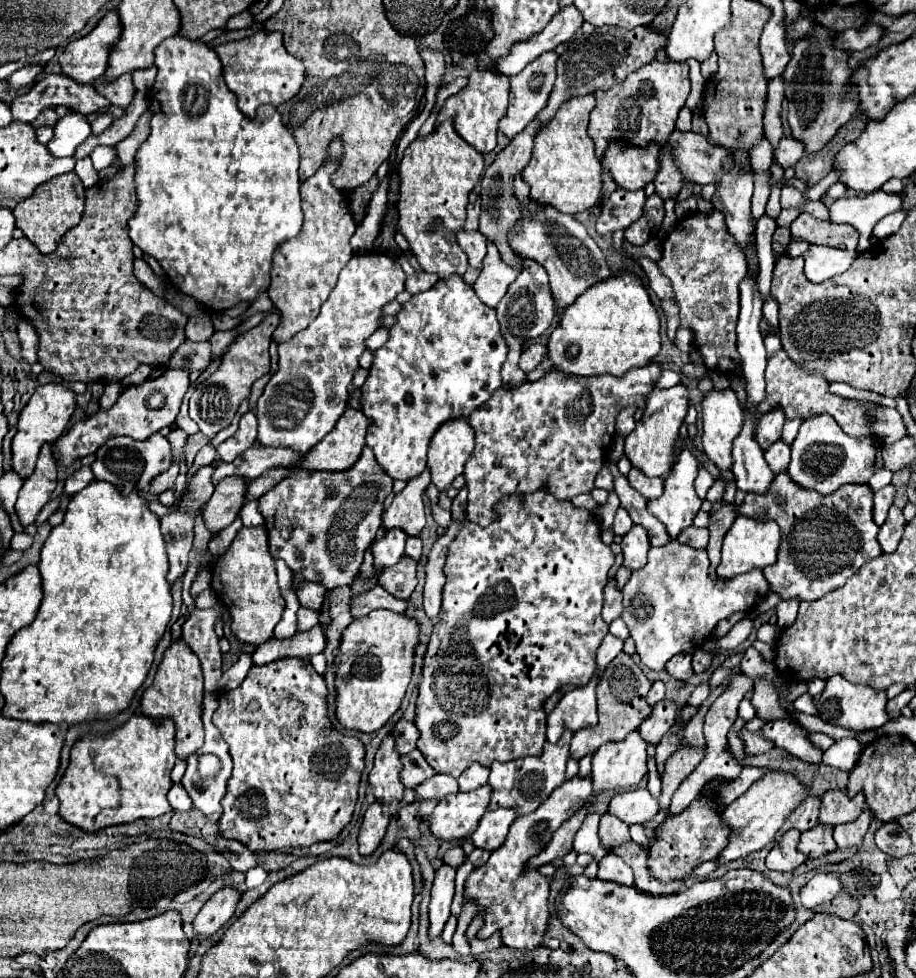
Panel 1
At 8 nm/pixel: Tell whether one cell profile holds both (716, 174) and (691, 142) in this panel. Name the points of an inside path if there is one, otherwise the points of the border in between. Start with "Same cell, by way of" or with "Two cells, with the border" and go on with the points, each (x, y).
Same cell, by way of (691, 156)

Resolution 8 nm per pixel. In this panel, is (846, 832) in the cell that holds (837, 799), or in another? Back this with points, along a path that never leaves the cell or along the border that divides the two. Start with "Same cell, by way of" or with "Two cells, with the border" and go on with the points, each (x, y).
Two cells, with the border (834, 826), (840, 825), (841, 823), (853, 822), (855, 819), (857, 819), (858, 814), (861, 814), (861, 811), (863, 811), (863, 809), (867, 807)

